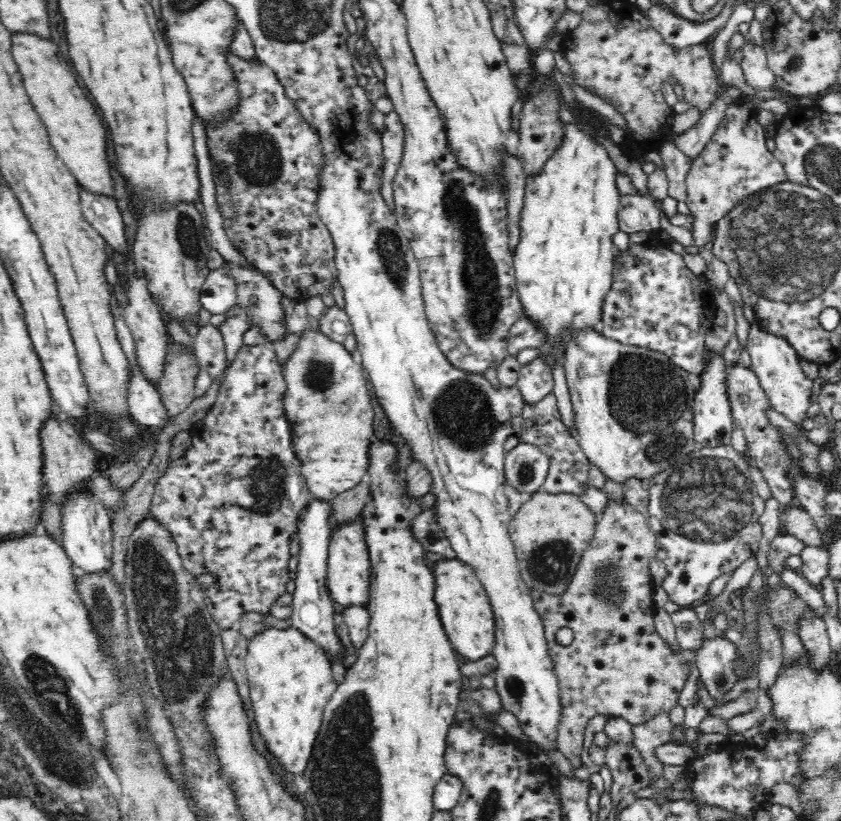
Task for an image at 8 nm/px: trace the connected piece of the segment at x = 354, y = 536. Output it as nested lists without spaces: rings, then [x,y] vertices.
[[[360,519],[338,527],[331,535],[327,572],[327,592],[334,602],[345,609],[368,608],[370,604],[370,570],[371,563],[363,540]]]

